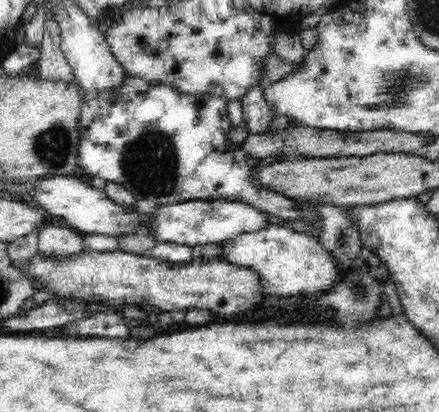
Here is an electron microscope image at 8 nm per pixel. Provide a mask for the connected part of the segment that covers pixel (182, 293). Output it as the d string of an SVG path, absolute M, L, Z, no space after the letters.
M86 248L85 251L73 255L46 255L36 252L24 268L20 268L20 276L34 280L44 285L50 296L73 299L82 303L99 303L102 305L140 305L149 304L162 310L190 311L206 309L216 314L240 314L250 310L256 302L262 300L260 292L256 292L256 284L260 284L260 277L250 269L236 267L220 258L194 260L189 264L176 265L156 260L147 256L138 256L116 249L114 252L98 252Z

